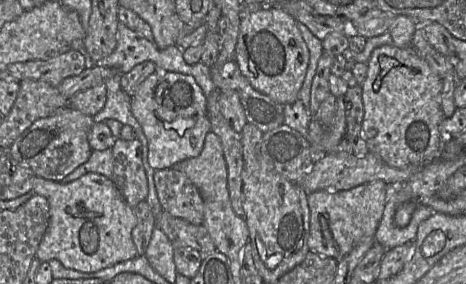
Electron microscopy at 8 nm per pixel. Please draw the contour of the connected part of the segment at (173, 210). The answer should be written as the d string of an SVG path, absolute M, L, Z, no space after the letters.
M175 168L157 170L154 183L163 211L194 225L203 224L202 196L184 173Z

